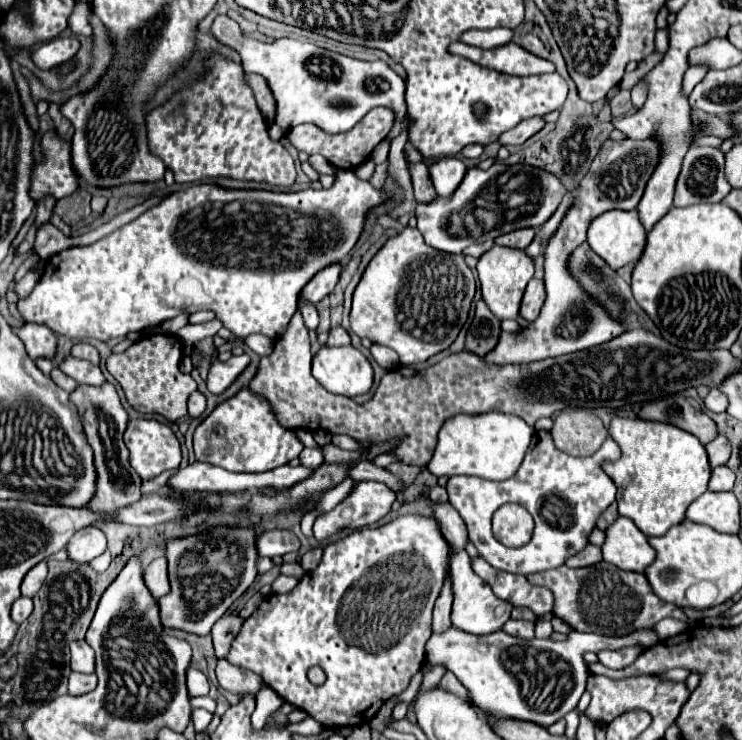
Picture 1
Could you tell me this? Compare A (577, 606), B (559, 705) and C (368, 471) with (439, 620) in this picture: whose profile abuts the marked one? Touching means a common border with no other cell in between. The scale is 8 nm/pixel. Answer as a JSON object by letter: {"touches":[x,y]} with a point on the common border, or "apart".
{"A":"apart","B":{"touches":[442,631]},"C":"apart"}

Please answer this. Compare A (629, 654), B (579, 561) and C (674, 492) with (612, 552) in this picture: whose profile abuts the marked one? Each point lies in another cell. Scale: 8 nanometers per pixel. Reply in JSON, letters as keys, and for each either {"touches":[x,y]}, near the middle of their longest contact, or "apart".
{"A":"apart","B":{"touches":[601,554]},"C":{"touches":[635,524]}}

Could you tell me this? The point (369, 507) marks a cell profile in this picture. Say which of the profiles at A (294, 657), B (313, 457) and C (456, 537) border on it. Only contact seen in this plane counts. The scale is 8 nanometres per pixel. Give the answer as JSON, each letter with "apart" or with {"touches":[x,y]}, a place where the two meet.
{"A":{"touches":[364,526]},"B":"apart","C":"apart"}

